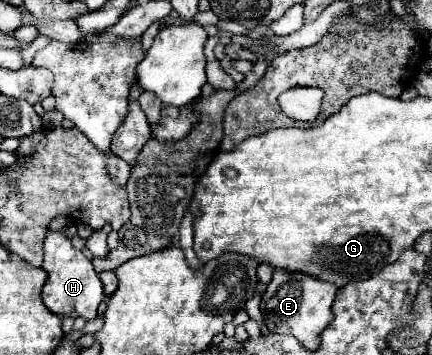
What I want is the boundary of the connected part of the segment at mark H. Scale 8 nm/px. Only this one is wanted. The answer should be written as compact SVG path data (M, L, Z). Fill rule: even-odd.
M47 231L43 253L43 269L47 271L47 281L43 285L43 303L47 309L57 315L93 319L97 315L99 303L103 301L103 285L99 275L93 271L91 261L83 255L83 251L71 245L71 239L63 231Z

